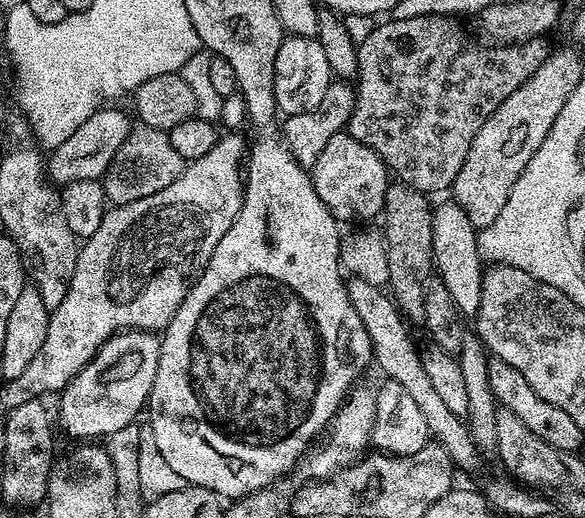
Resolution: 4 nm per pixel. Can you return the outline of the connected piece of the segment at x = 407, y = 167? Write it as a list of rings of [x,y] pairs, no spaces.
[[[414,16],[413,18],[401,18],[393,20],[384,19],[384,24],[379,24],[367,37],[357,44],[359,53],[359,70],[357,73],[357,81],[354,85],[355,90],[355,109],[351,115],[351,120],[346,126],[346,131],[353,137],[357,138],[357,142],[361,142],[365,146],[369,146],[380,158],[392,173],[395,172],[402,183],[407,184],[410,188],[416,188],[424,194],[432,194],[431,192],[443,192],[454,185],[457,178],[457,170],[461,170],[461,166],[465,162],[465,158],[469,154],[469,146],[473,142],[473,138],[477,138],[477,130],[481,130],[481,126],[485,126],[485,122],[493,114],[493,110],[497,110],[497,106],[501,106],[501,102],[505,102],[505,98],[509,98],[509,94],[513,94],[513,90],[517,90],[517,86],[521,86],[531,77],[543,62],[545,62],[549,53],[549,46],[546,39],[536,38],[533,40],[524,40],[521,44],[504,44],[502,46],[486,46],[482,48],[479,44],[470,44],[463,37],[463,28],[458,19],[450,16]]]

